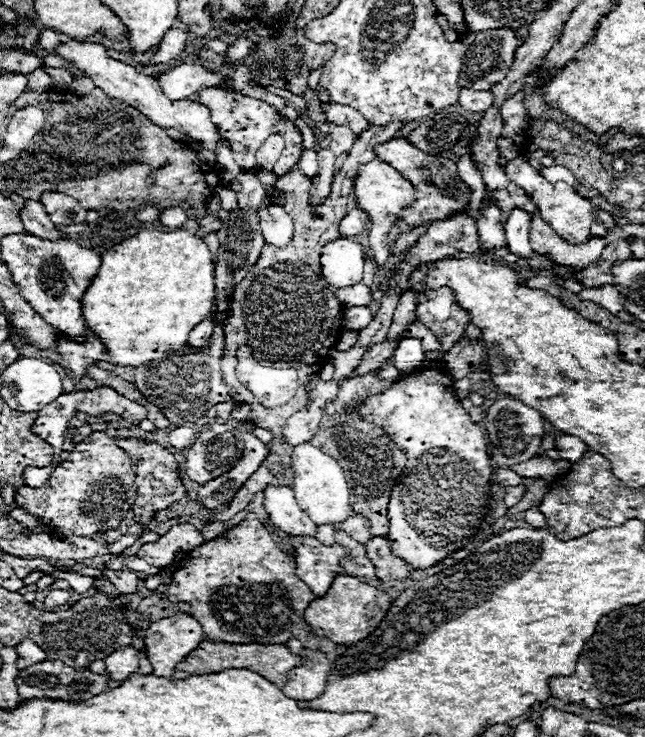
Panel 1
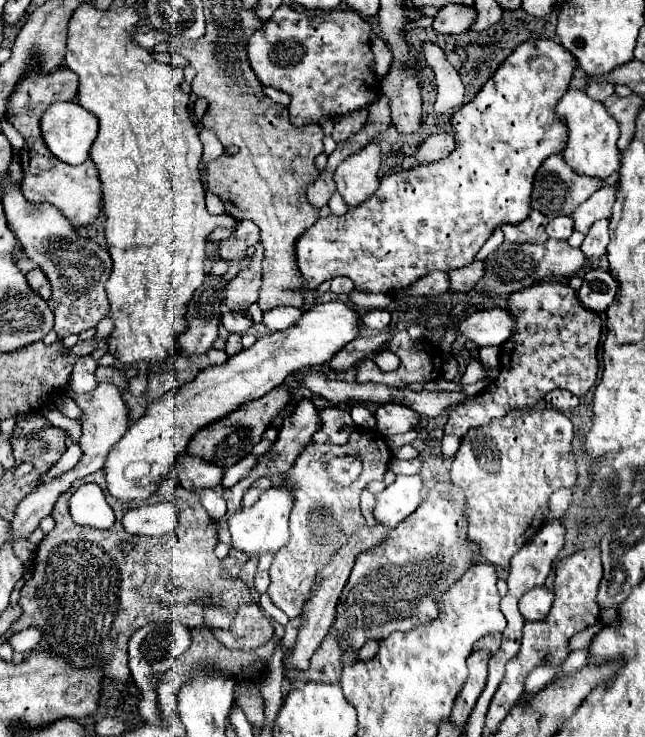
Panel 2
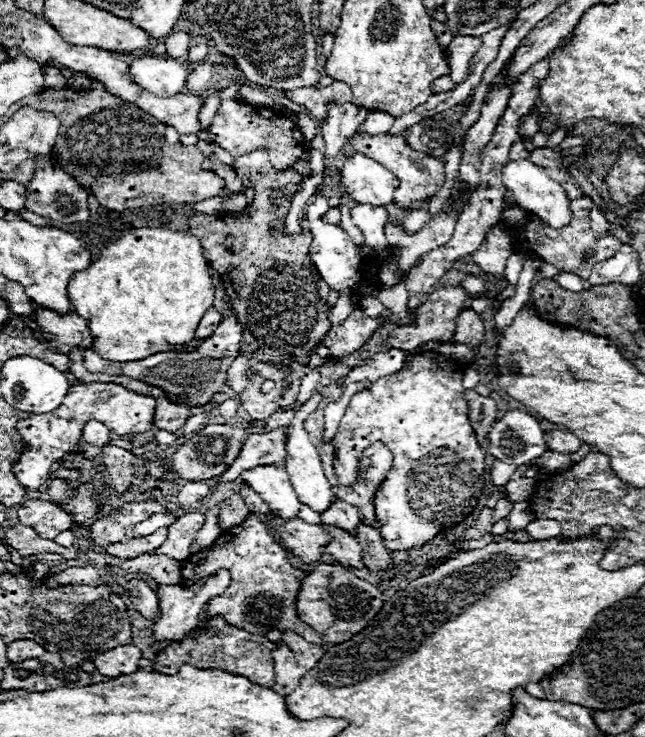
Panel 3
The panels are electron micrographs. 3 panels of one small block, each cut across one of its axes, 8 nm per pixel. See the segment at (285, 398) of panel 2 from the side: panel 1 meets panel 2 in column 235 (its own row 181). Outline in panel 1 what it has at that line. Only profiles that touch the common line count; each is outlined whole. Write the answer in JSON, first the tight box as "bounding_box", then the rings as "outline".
{"bounding_box":[374,138,470,226],"outline":[[[394,138],[394,140],[388,140],[386,144],[378,144],[378,148],[374,150],[380,160],[386,160],[390,166],[398,168],[398,172],[402,172],[402,176],[406,176],[414,184],[414,190],[418,192],[414,208],[406,208],[406,212],[402,212],[400,216],[406,224],[422,226],[422,224],[446,220],[454,214],[468,212],[470,188],[466,186],[466,182],[460,180],[456,164],[452,160],[424,154],[404,138]]]}

